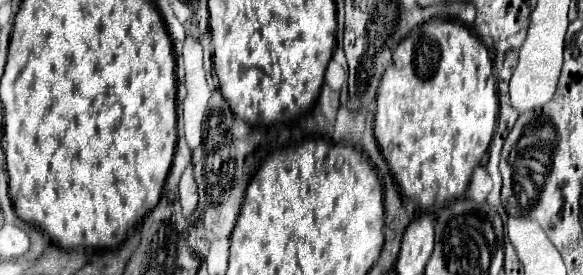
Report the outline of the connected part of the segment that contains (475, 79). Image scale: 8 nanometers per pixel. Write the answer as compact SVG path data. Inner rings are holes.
M428 20L424 22L420 28L416 28L410 36L406 36L398 48L392 52L392 64L386 68L380 86L378 86L378 96L376 96L376 114L374 114L374 134L376 134L376 142L384 154L384 158L388 160L392 174L396 178L396 182L400 184L402 194L416 202L422 210L434 210L444 206L446 202L450 202L454 196L460 196L466 192L470 176L474 172L474 168L480 164L482 156L486 154L490 140L494 136L494 128L496 128L496 116L498 116L498 96L496 96L496 78L492 76L492 60L488 54L488 48L480 42L480 38L464 24L460 24L458 20Z

